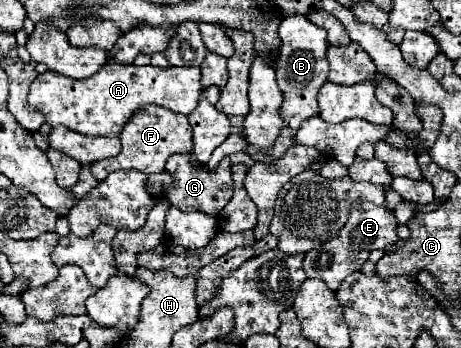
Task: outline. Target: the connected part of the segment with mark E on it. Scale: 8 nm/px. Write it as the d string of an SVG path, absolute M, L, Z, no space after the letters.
M370 201L356 203L354 207L350 207L350 215L348 215L348 221L342 227L342 231L338 231L338 235L334 239L326 241L322 247L306 253L306 257L304 257L306 275L322 279L330 291L336 291L350 273L362 269L362 265L368 261L370 251L384 249L386 245L392 245L399 240L396 234L397 226L398 222L390 209L378 207Z

